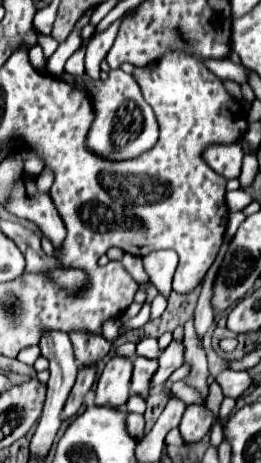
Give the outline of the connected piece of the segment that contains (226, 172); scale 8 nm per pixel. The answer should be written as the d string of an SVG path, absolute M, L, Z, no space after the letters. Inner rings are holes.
M241 143L209 147L205 151L205 161L225 179L237 179L241 175L241 161L243 161Z

